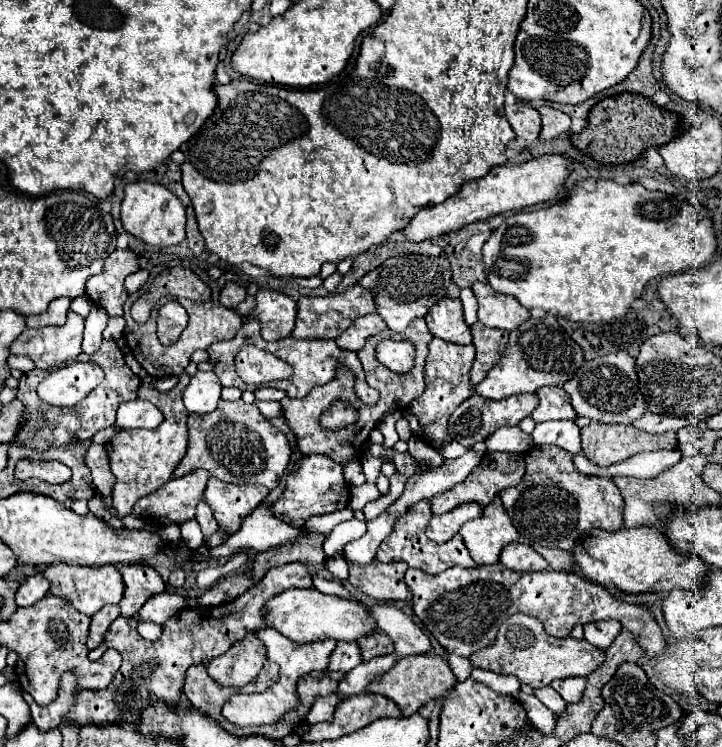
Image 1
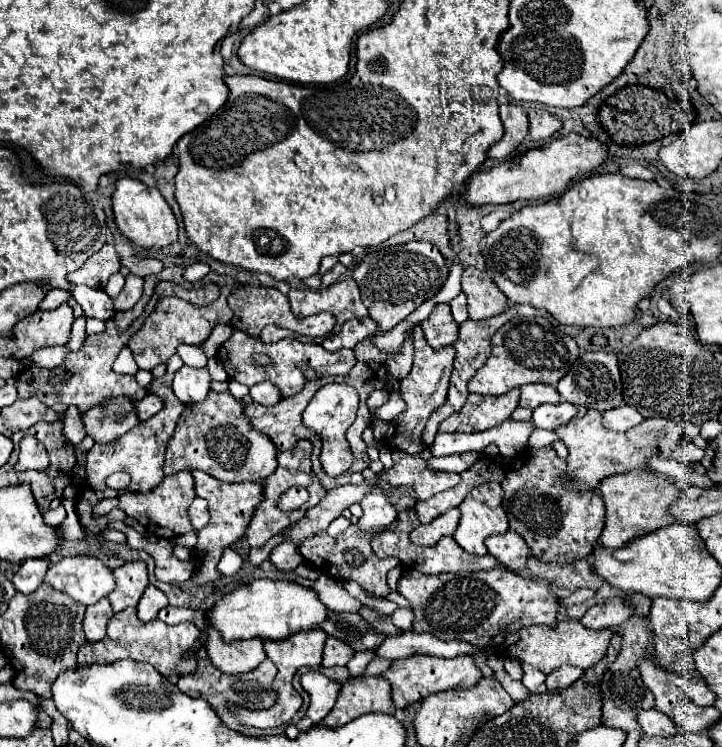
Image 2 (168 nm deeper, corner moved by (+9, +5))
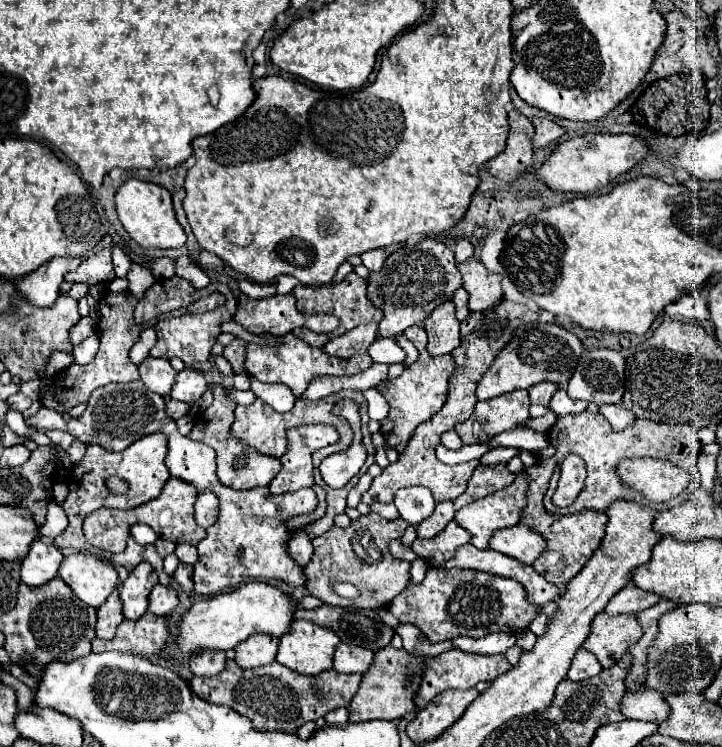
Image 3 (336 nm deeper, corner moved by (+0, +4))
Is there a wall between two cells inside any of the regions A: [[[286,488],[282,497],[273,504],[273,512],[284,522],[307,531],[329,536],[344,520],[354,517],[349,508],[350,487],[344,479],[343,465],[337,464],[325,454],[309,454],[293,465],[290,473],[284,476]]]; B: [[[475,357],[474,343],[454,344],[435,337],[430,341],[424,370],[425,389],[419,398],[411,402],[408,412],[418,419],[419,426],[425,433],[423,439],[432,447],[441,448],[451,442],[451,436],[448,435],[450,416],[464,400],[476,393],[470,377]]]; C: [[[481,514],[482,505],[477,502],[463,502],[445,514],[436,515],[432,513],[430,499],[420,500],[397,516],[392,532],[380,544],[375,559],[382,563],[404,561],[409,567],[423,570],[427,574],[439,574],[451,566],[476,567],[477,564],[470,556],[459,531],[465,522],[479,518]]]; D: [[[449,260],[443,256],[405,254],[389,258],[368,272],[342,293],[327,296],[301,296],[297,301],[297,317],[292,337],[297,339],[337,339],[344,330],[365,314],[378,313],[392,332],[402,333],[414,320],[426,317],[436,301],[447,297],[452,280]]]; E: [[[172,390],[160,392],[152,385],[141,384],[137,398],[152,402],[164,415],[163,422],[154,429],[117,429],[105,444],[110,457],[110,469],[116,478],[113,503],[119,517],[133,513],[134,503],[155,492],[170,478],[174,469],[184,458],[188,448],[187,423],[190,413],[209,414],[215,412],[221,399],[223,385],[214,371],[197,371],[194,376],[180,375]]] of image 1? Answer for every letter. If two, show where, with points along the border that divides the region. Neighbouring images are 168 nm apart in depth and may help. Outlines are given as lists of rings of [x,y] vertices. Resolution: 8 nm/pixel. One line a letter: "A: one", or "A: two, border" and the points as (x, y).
A: two, border (348, 507), (336, 509), (329, 513), (312, 514), (303, 523), (302, 527)
B: one
C: two, border (433, 514), (425, 527), (425, 533), (430, 539), (443, 542), (455, 533), (458, 533)
D: two, border (357, 284), (362, 285), (371, 294), (377, 312)
E: two, border (191, 377), (182, 392), (183, 405), (190, 412)

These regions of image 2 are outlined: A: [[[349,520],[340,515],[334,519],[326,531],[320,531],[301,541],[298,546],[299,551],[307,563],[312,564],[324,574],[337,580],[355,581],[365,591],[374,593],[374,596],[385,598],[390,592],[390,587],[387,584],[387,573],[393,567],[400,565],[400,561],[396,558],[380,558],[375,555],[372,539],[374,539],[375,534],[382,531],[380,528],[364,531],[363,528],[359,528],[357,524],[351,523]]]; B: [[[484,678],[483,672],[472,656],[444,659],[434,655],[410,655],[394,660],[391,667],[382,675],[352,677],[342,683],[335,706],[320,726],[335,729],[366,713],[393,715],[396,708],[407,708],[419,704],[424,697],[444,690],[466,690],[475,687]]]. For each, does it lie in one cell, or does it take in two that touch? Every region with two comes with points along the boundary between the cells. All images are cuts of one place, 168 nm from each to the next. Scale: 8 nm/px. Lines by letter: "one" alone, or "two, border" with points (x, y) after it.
A: two, border (352, 524), (349, 524), (335, 535), (325, 532)
B: two, border (381, 676), (390, 685), (391, 699), (396, 707)

